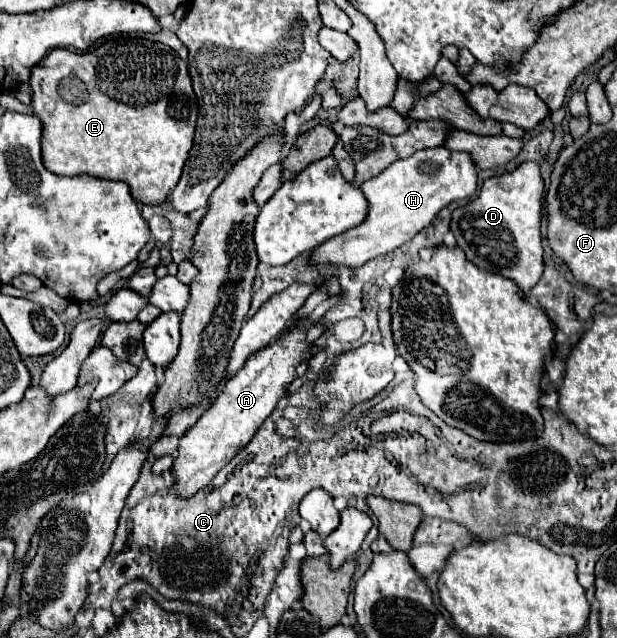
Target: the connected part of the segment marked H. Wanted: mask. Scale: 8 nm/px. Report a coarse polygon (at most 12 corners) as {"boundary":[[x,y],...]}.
{"boundary":[[418,150],[360,186],[358,228],[312,262],[358,268],[472,198],[468,152]]}

